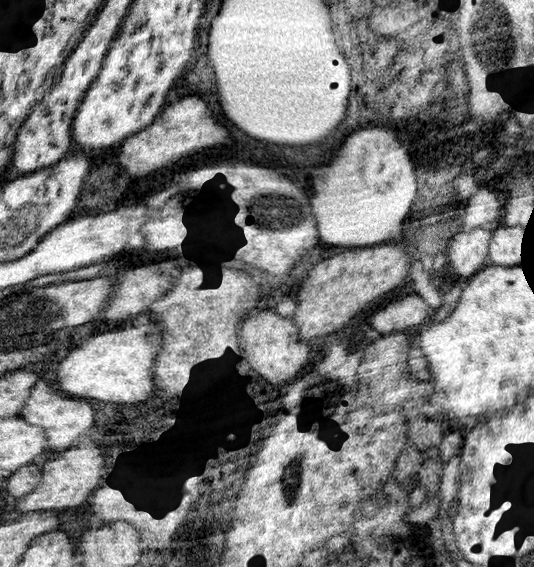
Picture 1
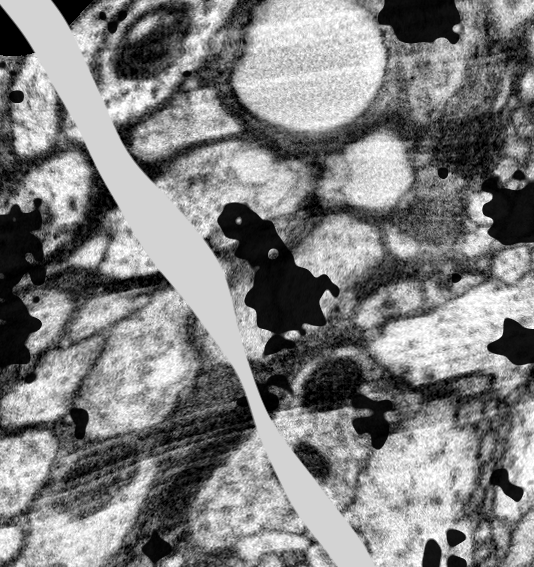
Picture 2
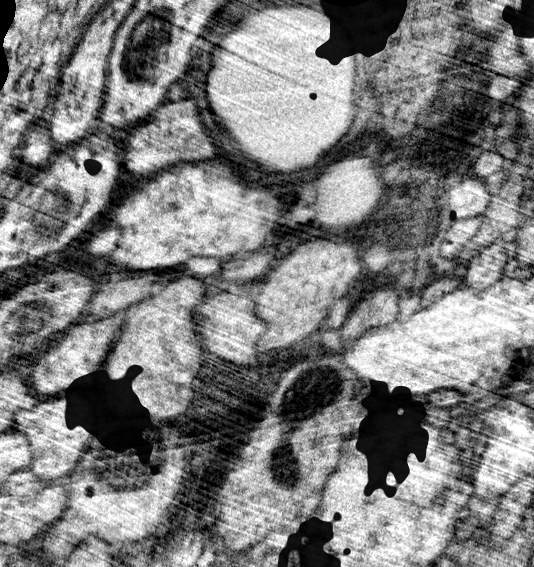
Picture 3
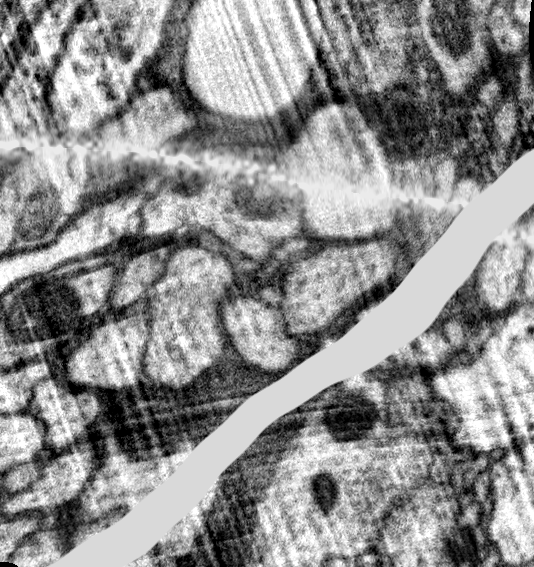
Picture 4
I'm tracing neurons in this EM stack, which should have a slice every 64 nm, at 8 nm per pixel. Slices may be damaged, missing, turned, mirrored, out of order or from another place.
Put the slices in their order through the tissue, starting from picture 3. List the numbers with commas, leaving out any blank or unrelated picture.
3, 2, 4, 1

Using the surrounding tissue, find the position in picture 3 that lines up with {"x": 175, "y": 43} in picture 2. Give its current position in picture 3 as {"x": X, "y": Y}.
{"x": 163, "y": 49}

